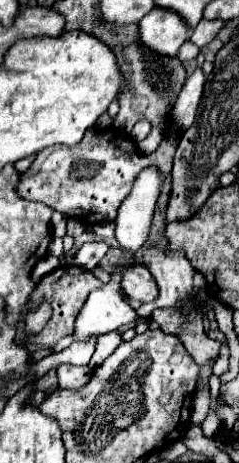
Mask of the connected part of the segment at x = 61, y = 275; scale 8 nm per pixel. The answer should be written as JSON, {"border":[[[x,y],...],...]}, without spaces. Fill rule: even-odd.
{"border":[[[59,265],[55,271],[47,273],[35,287],[33,291],[33,301],[51,301],[51,307],[53,307],[53,317],[49,321],[49,325],[45,325],[45,329],[41,333],[37,333],[37,337],[29,337],[31,343],[37,343],[37,345],[45,345],[45,347],[53,347],[59,339],[63,339],[65,335],[73,333],[73,323],[77,319],[77,313],[81,311],[83,303],[87,301],[89,293],[93,289],[99,289],[103,283],[87,269],[83,267],[77,267],[77,265]]]}

